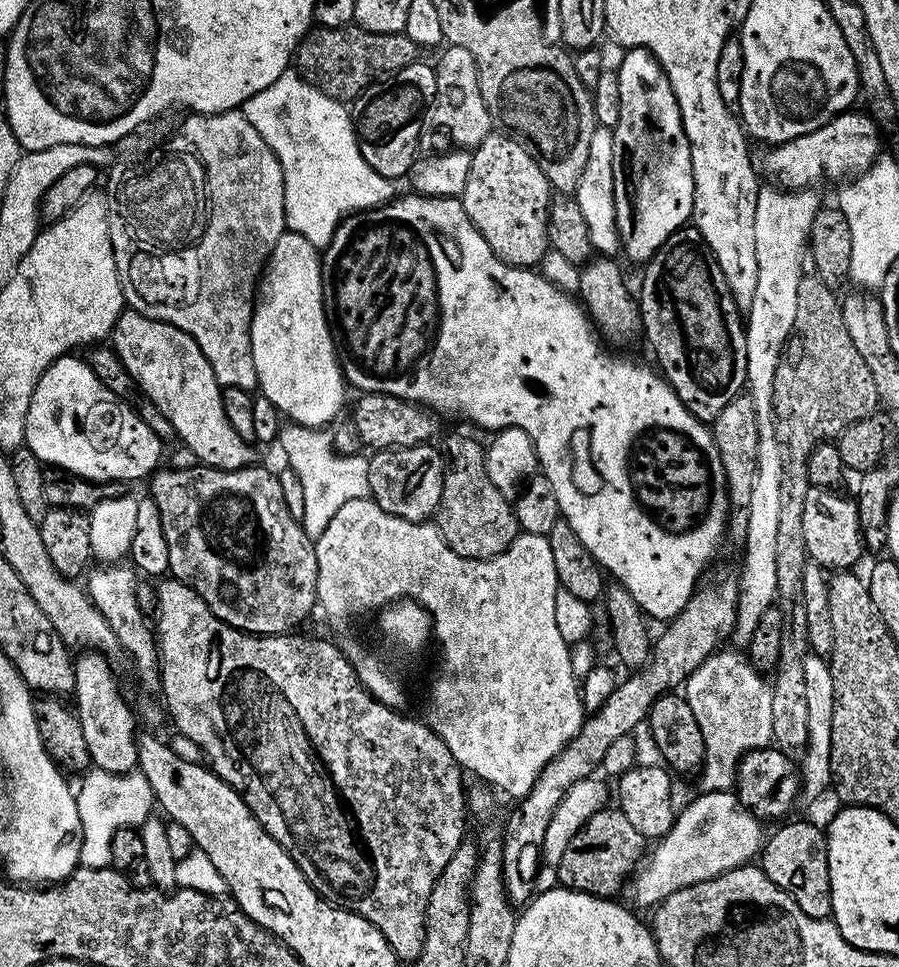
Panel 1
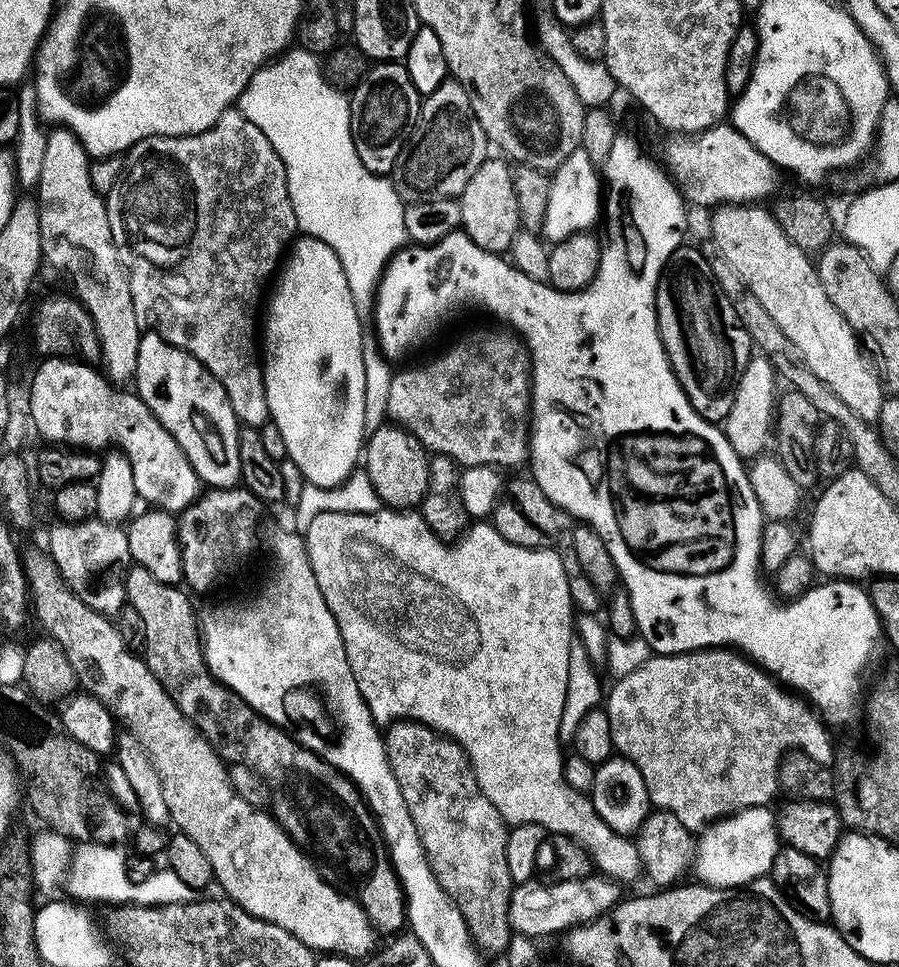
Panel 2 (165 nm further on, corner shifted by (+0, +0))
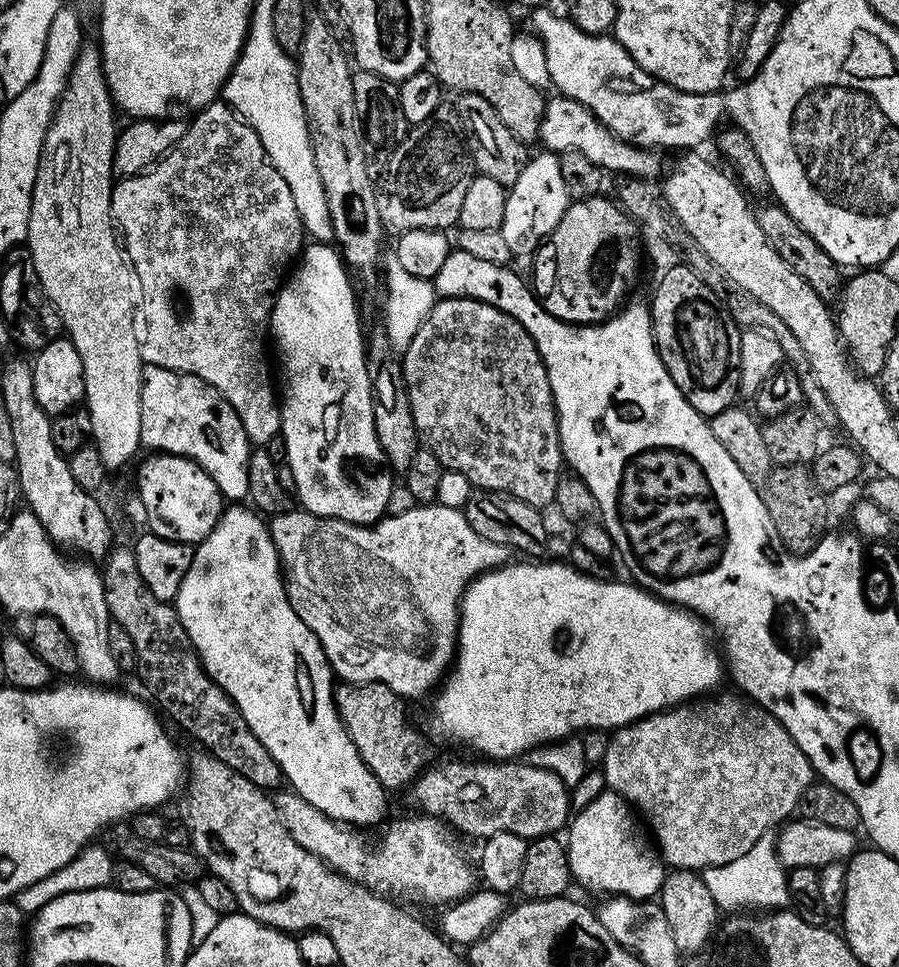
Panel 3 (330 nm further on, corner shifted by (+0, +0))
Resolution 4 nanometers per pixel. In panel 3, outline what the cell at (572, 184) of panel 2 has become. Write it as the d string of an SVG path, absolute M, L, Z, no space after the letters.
M540 150L529 159L528 165L518 176L518 182L507 189L506 214L502 218L498 231L506 238L513 257L531 257L542 241L558 226L562 214L568 209L570 197L566 182L562 182L562 166L557 153Z

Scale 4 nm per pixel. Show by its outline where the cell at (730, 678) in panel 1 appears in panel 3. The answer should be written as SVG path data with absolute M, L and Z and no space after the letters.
M716 695L644 716L608 737L602 765L605 785L648 819L656 831L659 855L672 870L717 868L742 858L754 842L769 835L775 824L783 825L791 812L799 809L804 791L814 783L812 763L778 718L743 695Z

